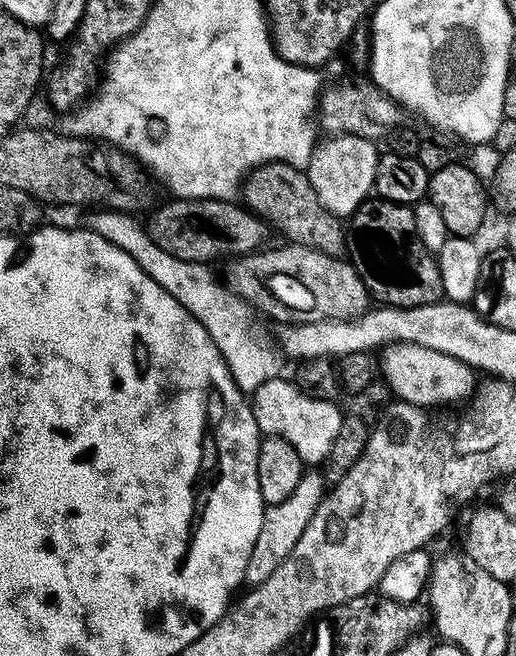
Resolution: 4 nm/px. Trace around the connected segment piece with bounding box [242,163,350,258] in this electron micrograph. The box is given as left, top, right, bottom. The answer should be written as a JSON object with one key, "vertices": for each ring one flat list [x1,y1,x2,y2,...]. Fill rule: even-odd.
{"vertices":[[277,163,256,168,248,173,242,196,246,198,245,203,253,213,275,231,277,228,282,235,289,236,292,244,301,244,303,248,311,248,314,252,337,258,349,251,350,236,345,225,340,218,324,208,303,171]]}

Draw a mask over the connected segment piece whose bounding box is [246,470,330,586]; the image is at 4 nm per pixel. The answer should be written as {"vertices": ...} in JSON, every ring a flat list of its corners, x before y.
{"vertices":[[308,470,298,482,298,490,288,493,286,502,273,504,265,511,262,534,258,534,258,542,254,546,254,554,250,554,250,566,246,570,249,585,261,586,270,578,270,574,274,574,274,570,278,570,278,566,282,566,282,562,286,562,286,558,290,558,290,554,294,554,294,546,302,542,306,526,310,526,314,514,318,514,320,503,329,491,330,484,324,481,320,470]]}

